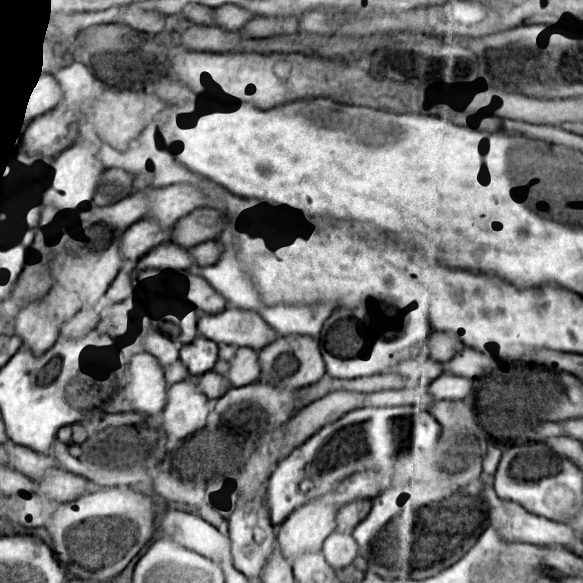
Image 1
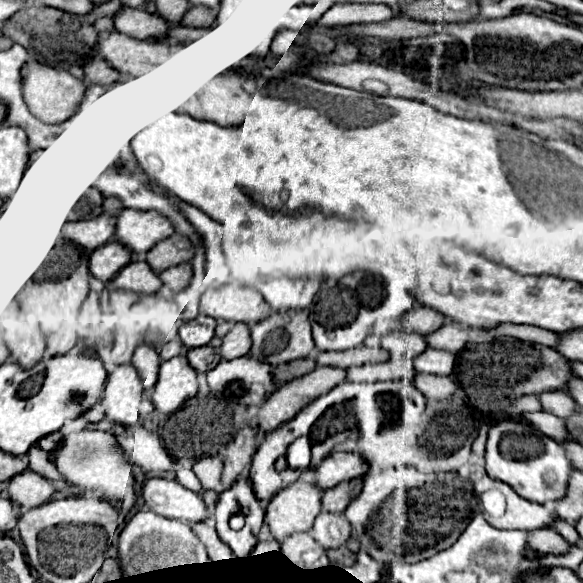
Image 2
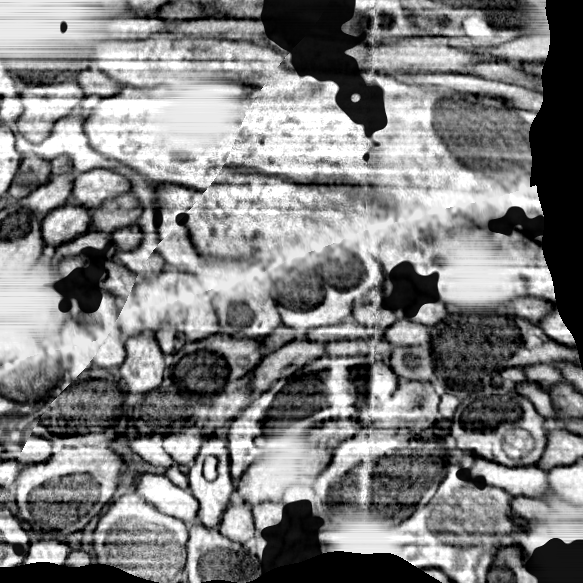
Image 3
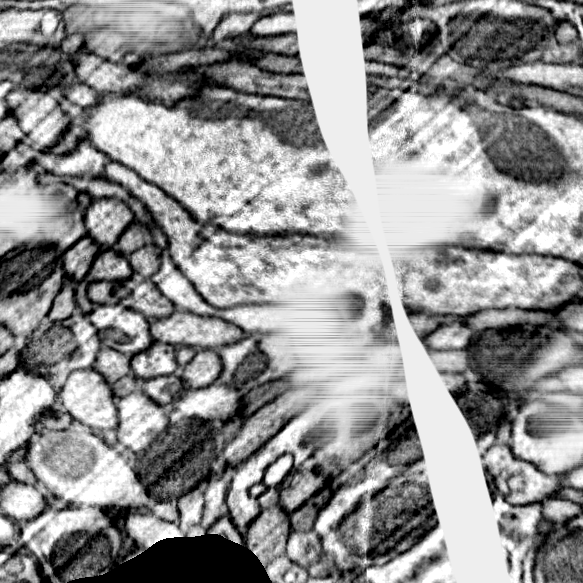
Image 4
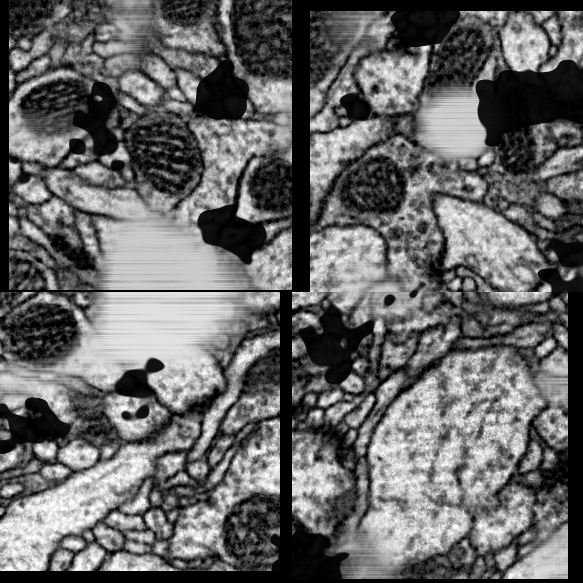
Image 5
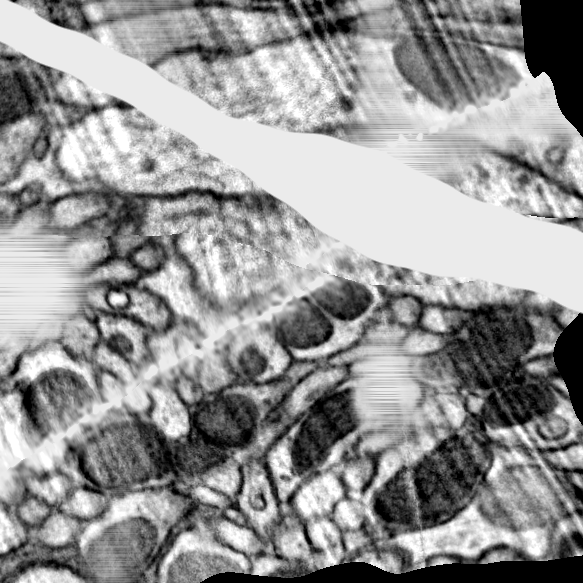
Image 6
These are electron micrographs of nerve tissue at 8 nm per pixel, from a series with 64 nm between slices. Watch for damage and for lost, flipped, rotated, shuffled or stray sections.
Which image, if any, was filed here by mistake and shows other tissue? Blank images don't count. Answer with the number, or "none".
5

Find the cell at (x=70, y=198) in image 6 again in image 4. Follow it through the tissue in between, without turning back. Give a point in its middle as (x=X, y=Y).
(x=105, y=220)

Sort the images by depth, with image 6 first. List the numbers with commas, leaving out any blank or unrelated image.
6, 3, 1, 2, 4

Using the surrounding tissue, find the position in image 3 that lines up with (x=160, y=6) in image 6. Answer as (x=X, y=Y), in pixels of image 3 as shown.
(x=203, y=34)

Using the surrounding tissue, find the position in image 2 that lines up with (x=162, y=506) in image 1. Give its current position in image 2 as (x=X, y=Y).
(x=150, y=476)

